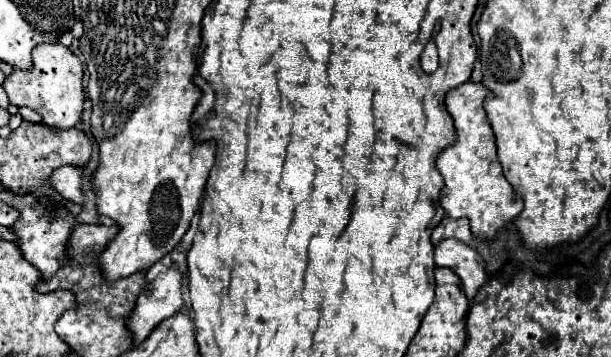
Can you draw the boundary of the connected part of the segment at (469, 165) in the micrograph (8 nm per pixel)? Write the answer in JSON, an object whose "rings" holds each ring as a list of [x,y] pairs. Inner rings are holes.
{"rings":[[[464,83],[456,91],[448,93],[446,109],[454,119],[458,141],[440,153],[438,157],[438,171],[444,179],[444,187],[440,191],[440,205],[452,219],[466,217],[470,221],[470,229],[476,239],[490,241],[494,239],[500,229],[514,221],[522,211],[522,199],[510,181],[502,173],[502,165],[496,155],[496,143],[492,127],[484,113],[484,97],[488,91],[482,83]]]}

